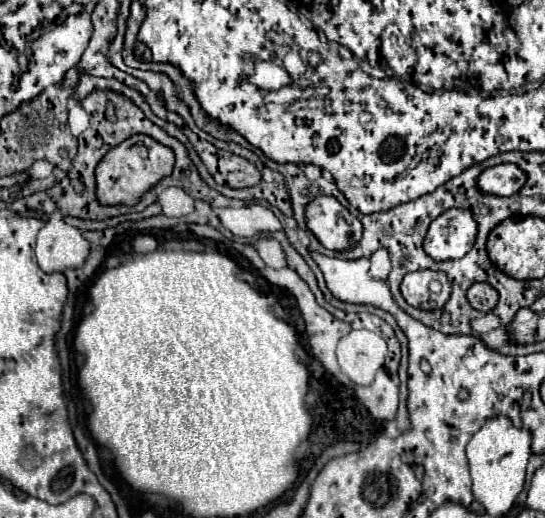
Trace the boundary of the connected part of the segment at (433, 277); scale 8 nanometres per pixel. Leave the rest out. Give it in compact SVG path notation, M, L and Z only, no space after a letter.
M417 270L409 272L401 282L401 294L407 304L421 310L441 310L451 296L451 284L445 272Z

